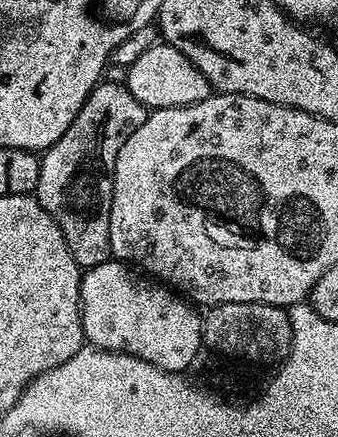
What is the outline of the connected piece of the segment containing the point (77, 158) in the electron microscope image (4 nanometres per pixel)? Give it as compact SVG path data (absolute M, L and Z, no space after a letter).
M101 81L88 94L82 109L78 109L78 117L74 117L74 121L70 121L70 129L66 129L66 133L62 133L62 137L58 137L58 141L54 146L40 155L40 172L38 173L38 185L36 186L34 197L42 205L42 209L46 209L46 213L50 213L50 217L54 217L58 229L62 229L62 237L66 237L66 245L70 245L70 253L74 253L74 261L81 269L102 265L113 258L112 246L110 245L110 201L112 200L114 165L118 157L118 149L122 149L126 137L130 137L130 133L134 133L134 129L138 129L138 125L142 125L142 121L146 121L148 112L149 108L144 107L142 101L138 101L138 97L134 97L134 93L130 93L130 89L123 82L107 83L107 81Z

